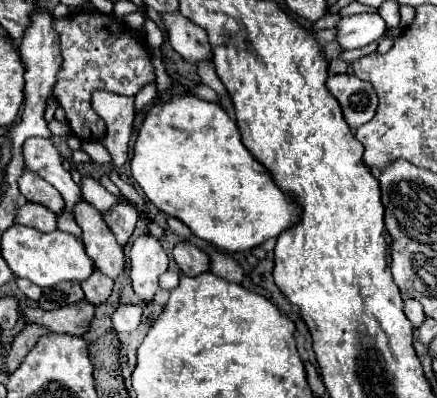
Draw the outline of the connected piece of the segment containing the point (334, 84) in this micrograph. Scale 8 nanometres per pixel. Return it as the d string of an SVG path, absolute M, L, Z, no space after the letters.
M334 74L328 78L326 86L340 102L344 118L352 130L374 118L378 96L370 82L360 80L354 74Z

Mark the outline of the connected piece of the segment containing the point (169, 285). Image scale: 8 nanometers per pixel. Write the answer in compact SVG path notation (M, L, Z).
M164 272L160 276L160 288L162 290L172 290L172 288L178 286L178 280L180 280L180 274L176 274L176 272Z

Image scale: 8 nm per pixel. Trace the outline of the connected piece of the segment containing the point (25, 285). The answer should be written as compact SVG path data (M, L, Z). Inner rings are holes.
M18 280L16 284L18 284L20 292L22 292L26 298L30 298L30 300L38 300L40 294L42 294L42 290L40 290L38 286L34 286L30 280Z

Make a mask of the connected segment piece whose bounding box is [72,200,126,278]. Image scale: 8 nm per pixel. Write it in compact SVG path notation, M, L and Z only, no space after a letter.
M80 200L72 212L78 226L82 228L82 242L86 246L86 254L90 254L102 274L118 278L118 274L124 270L126 256L122 246L118 246L114 234L110 234L102 212L86 200Z

